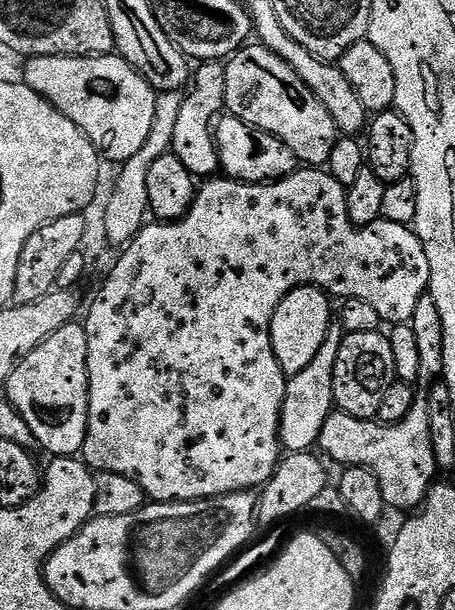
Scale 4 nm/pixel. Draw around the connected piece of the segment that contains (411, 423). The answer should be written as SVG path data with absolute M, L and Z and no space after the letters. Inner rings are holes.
M424 399L415 401L412 410L396 425L386 425L376 419L363 421L349 413L334 411L326 419L326 427L322 427L318 445L328 452L329 462L337 461L340 467L362 465L369 469L382 487L385 506L391 508L393 505L396 509L419 510L437 480L430 415L427 400Z

